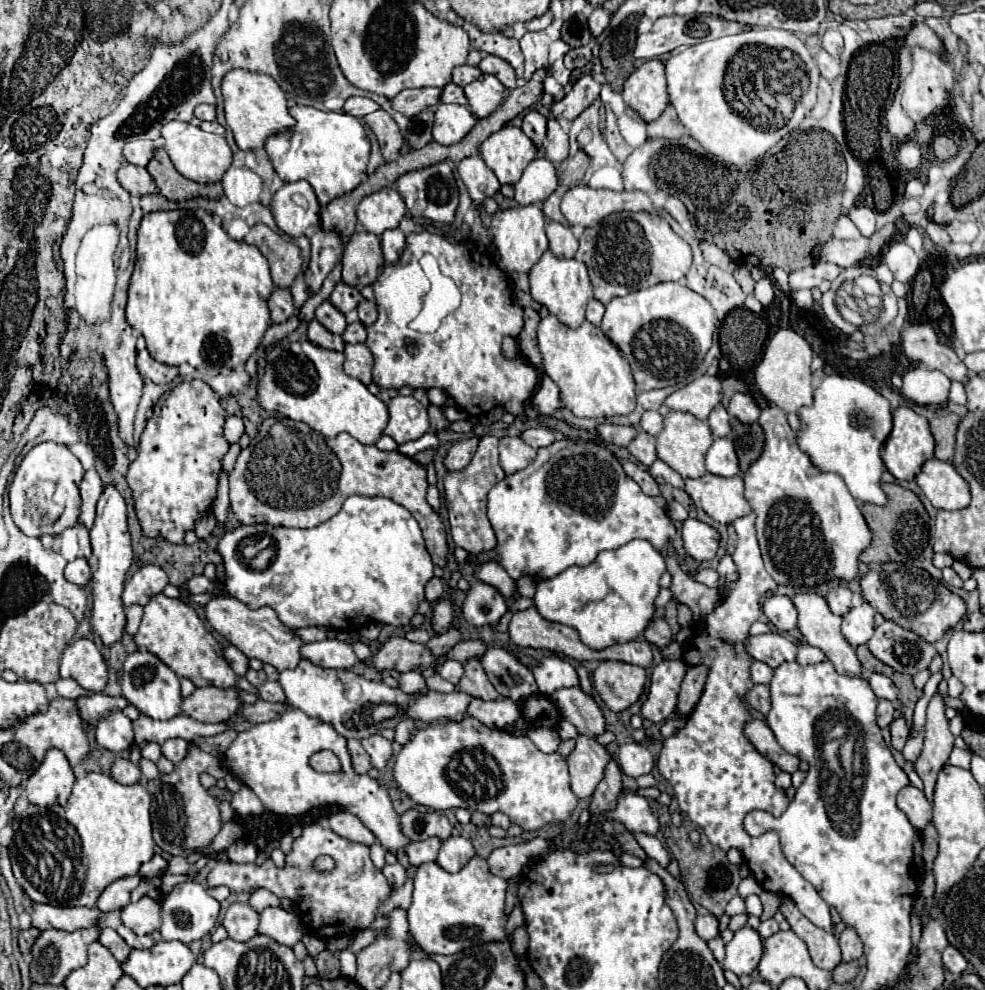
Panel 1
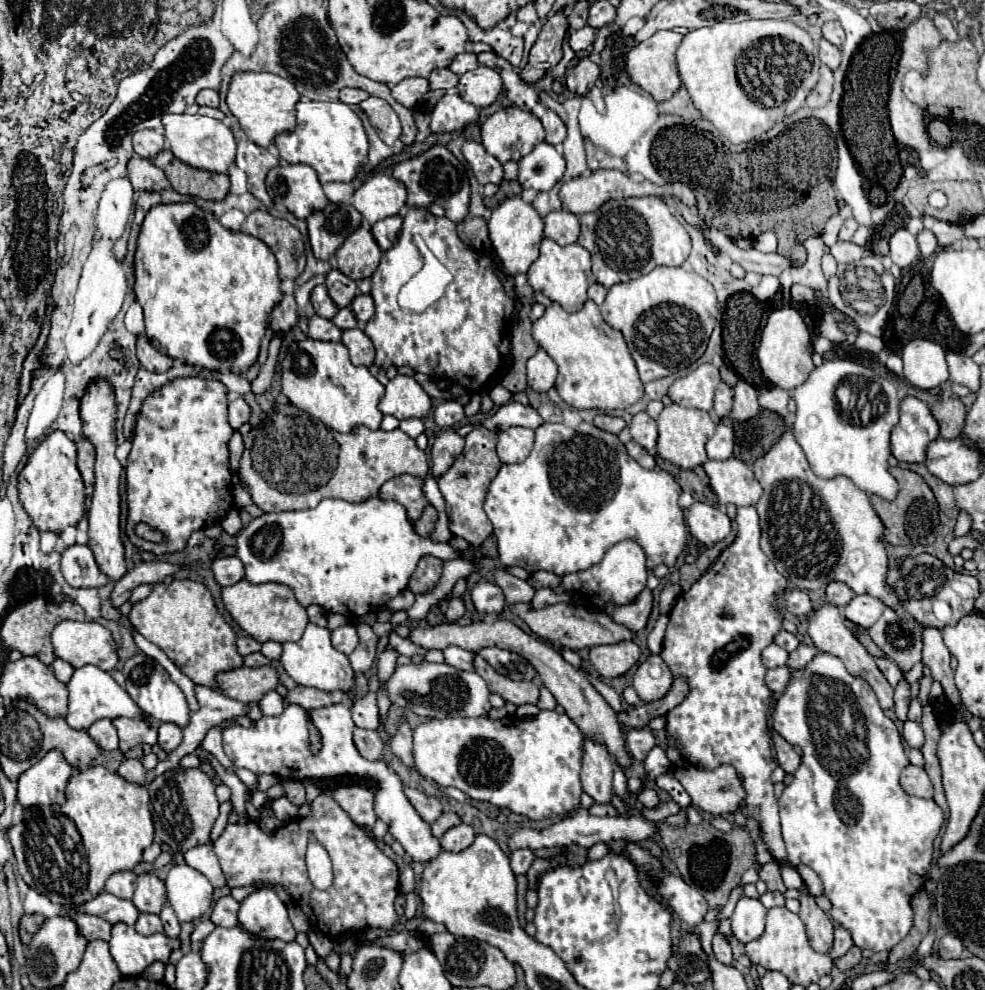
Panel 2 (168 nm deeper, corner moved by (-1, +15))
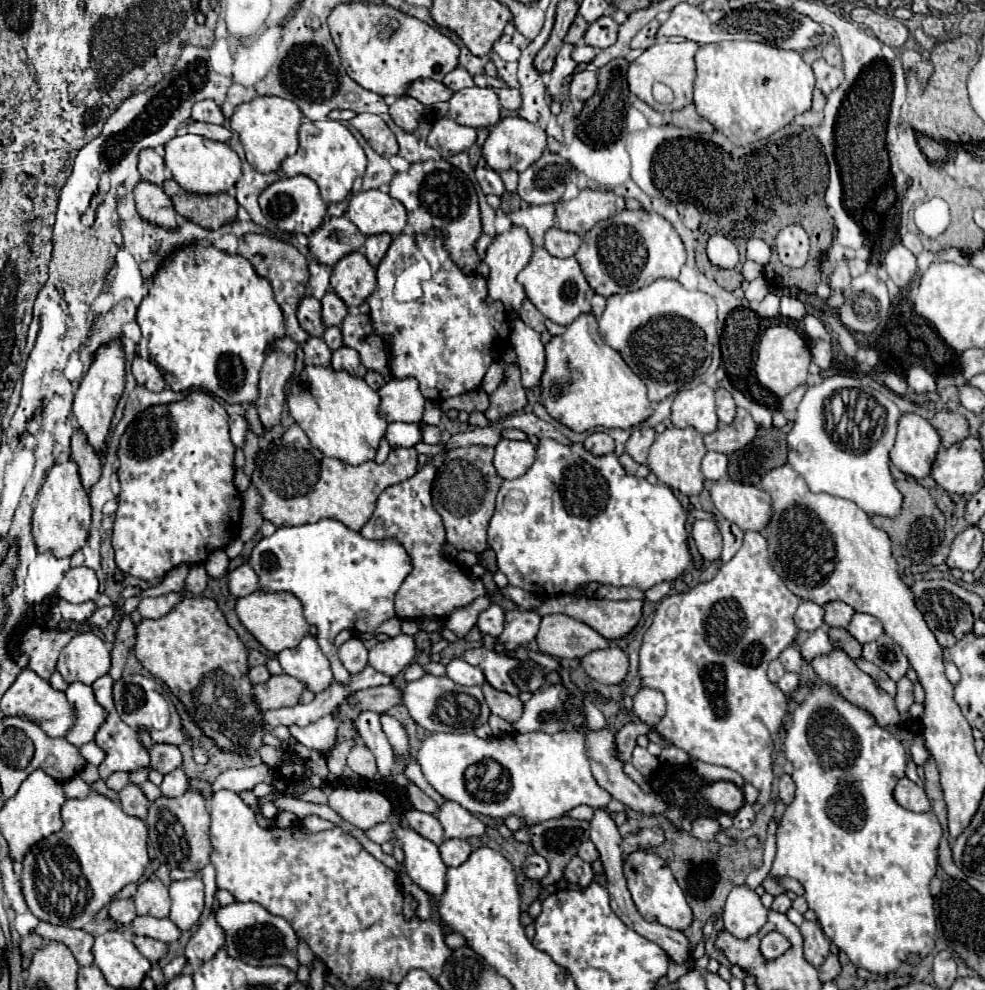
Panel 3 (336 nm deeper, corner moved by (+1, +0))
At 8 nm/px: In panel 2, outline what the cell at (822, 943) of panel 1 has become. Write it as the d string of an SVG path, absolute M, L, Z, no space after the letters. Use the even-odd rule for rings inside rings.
M804 892L800 898L800 920L806 926L806 934L810 940L810 946L816 952L830 952L832 948L832 920L828 918L828 914L824 914L818 904L814 902L814 898Z

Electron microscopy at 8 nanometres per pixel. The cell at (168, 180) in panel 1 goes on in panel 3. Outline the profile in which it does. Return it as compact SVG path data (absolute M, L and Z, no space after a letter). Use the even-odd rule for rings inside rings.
M174 179L164 181L162 189L166 195L170 195L178 215L198 223L200 227L218 229L220 225L236 219L238 205L236 199L228 193L216 193L216 195L188 193Z

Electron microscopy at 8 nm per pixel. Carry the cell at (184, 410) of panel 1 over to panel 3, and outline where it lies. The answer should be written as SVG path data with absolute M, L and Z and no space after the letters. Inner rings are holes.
M194 391L176 403L154 405L130 423L118 449L120 495L112 533L116 565L124 573L152 581L182 563L204 563L214 549L224 549L238 537L242 501L234 487L234 451L228 435L228 413L202 391Z

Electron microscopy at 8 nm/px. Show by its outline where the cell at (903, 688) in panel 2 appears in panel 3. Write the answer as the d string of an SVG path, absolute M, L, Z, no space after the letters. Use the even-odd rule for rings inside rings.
M904 677L904 679L900 679L900 681L898 681L896 709L898 709L902 715L906 715L912 703L914 703L914 699L912 699L912 681L910 681L908 677Z

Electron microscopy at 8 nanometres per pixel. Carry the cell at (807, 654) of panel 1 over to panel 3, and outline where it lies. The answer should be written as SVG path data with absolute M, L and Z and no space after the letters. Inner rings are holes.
M786 673L786 675L778 681L778 687L780 687L784 693L794 691L798 685L800 685L800 673Z

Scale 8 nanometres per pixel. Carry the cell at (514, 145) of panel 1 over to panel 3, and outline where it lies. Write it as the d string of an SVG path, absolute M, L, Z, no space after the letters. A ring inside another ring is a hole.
M506 117L490 131L490 135L482 147L482 155L484 155L486 163L498 173L508 171L508 169L514 169L520 173L520 171L528 169L532 163L536 163L542 157L544 149L546 149L546 133L540 131L540 127L528 123L526 119L520 119L520 117Z

